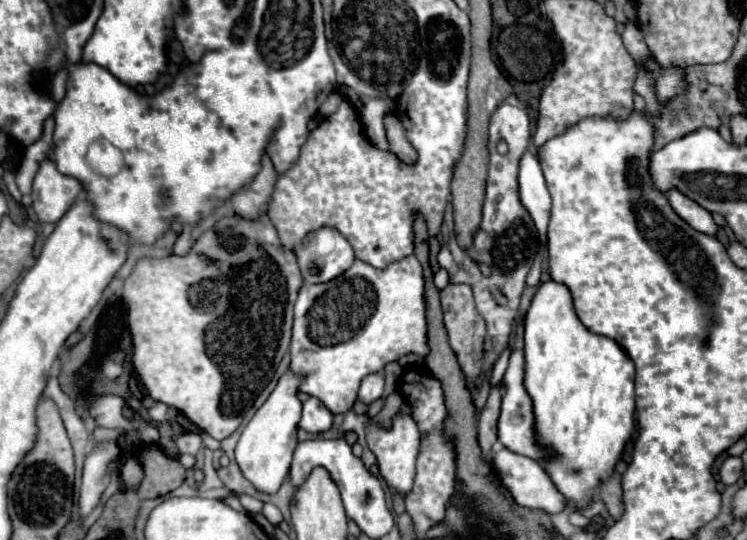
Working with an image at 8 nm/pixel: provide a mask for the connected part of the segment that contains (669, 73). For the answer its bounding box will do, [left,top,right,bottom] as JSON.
[648,58,684,104]

